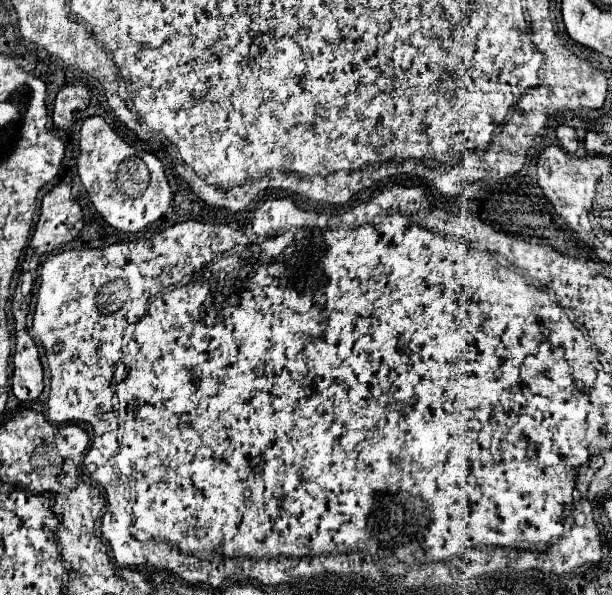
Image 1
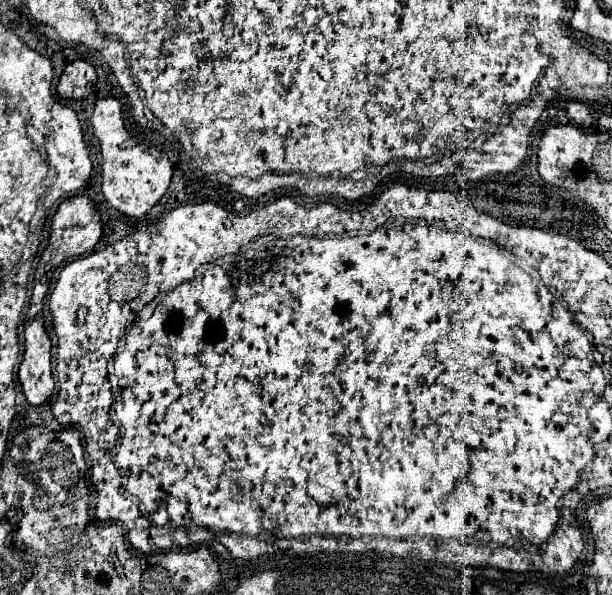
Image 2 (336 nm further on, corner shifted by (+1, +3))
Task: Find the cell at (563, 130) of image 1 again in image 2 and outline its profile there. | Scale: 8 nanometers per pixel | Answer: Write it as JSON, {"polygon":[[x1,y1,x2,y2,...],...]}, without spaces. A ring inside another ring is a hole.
{"polygon":[[571,100,566,105,567,116,578,125,589,126,592,122,591,113,579,100]]}

